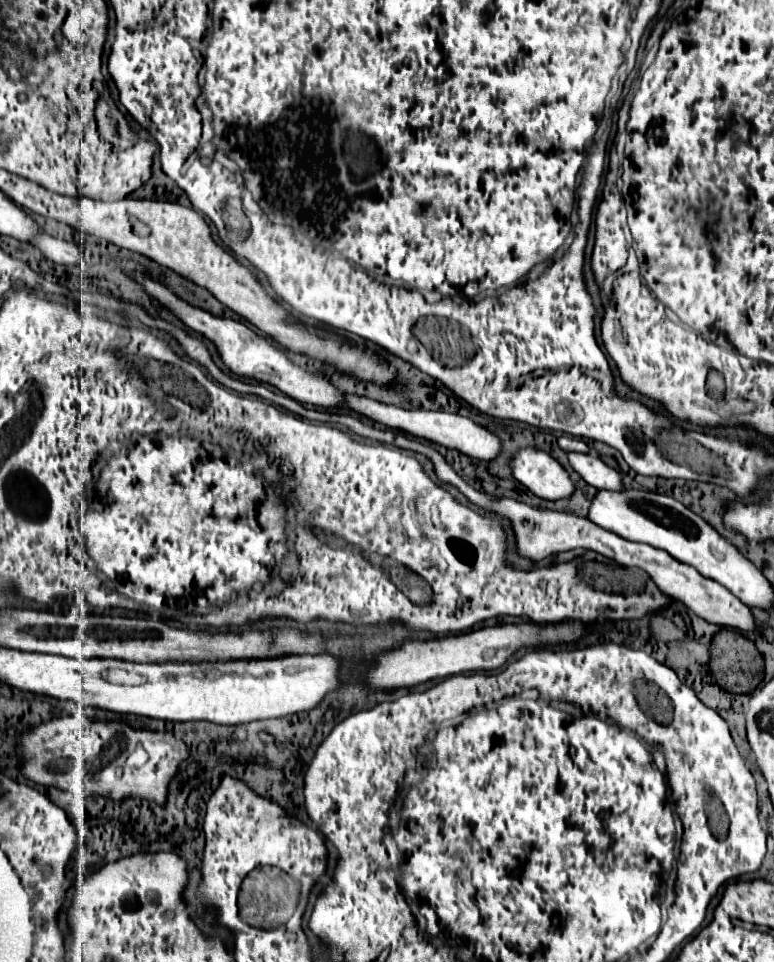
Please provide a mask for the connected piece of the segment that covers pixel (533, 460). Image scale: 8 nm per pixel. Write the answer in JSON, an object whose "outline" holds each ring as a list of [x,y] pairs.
{"outline":[[[532,447],[516,453],[516,459],[512,459],[512,473],[536,497],[546,501],[568,499],[576,489],[570,475],[556,459]]]}

